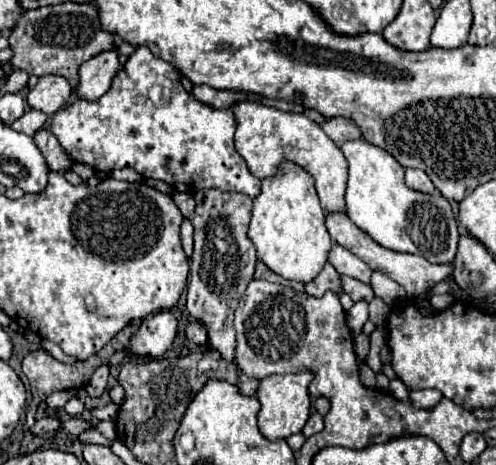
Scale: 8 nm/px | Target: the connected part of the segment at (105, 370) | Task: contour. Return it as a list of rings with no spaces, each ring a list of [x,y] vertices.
[[[102,365],[93,372],[91,376],[91,382],[87,386],[87,394],[89,396],[101,396],[105,386],[107,386],[107,378],[110,376],[110,366]]]

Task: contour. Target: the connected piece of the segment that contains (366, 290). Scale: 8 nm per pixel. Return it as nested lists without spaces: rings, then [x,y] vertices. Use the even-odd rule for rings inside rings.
[[[341,276],[341,290],[347,292],[353,300],[371,300],[375,296],[369,284],[363,284],[349,276]]]

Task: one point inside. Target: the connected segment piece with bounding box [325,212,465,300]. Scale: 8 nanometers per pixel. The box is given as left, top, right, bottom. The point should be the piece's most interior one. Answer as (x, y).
(414, 273)

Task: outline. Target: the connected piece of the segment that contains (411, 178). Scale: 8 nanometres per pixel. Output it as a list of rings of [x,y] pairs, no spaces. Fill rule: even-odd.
[[[407,168],[407,170],[405,170],[405,184],[407,184],[411,190],[417,190],[417,192],[425,192],[425,194],[433,194],[433,192],[435,192],[433,182],[429,180],[429,176],[427,176],[423,170]]]

